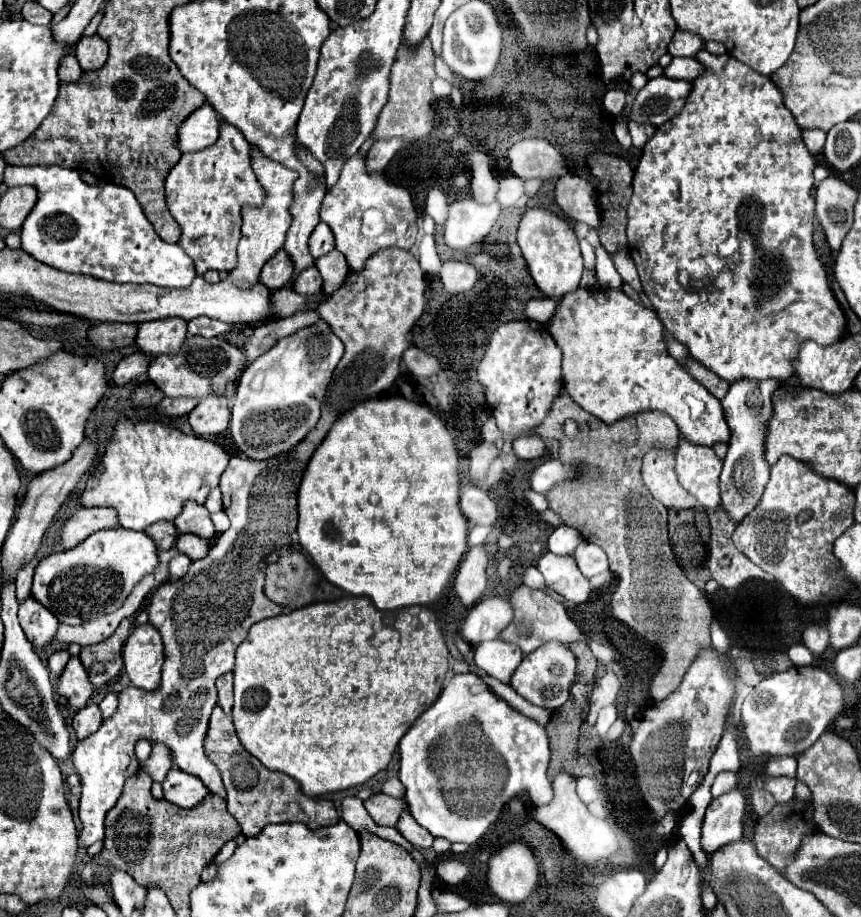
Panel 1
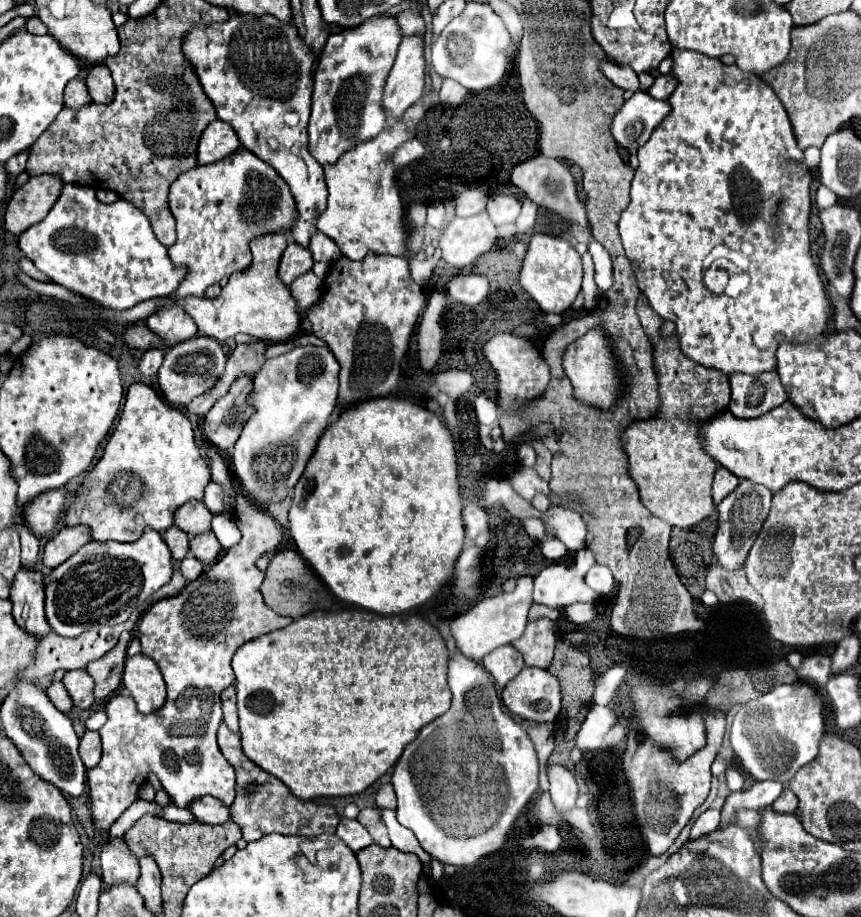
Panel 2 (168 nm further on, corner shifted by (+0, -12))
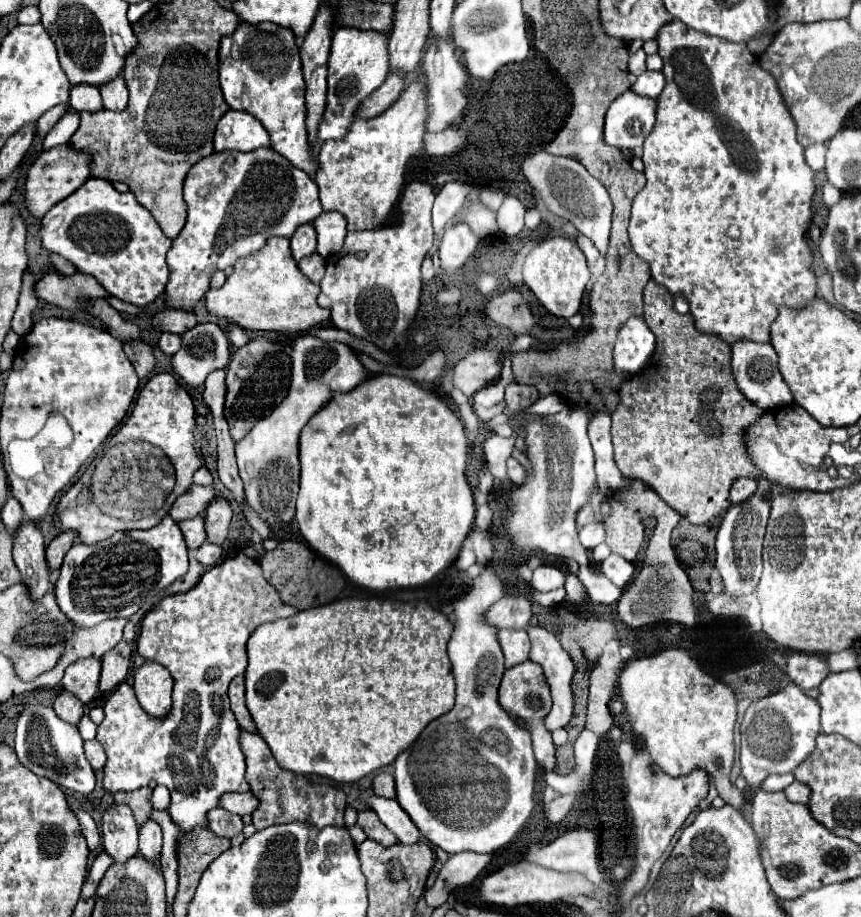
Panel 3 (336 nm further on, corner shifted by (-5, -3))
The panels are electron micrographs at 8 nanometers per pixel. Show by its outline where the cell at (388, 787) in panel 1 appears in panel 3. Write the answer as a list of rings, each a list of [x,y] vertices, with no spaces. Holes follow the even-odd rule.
[[[379,773],[373,781],[373,791],[375,791],[375,795],[393,799],[395,797],[395,779],[389,773]]]

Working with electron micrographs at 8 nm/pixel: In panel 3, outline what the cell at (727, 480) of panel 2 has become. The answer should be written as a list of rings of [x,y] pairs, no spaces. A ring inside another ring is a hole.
[[[739,477],[739,479],[735,479],[733,485],[731,485],[731,503],[741,503],[741,501],[745,501],[749,495],[753,495],[755,491],[757,491],[755,479]]]

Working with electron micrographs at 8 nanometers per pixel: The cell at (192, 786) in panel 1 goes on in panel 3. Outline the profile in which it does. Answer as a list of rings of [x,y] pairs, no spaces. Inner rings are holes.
[[[247,791],[247,793],[225,793],[219,799],[219,807],[223,807],[225,811],[231,811],[235,815],[247,815],[251,811],[255,811],[259,805],[257,797]]]

